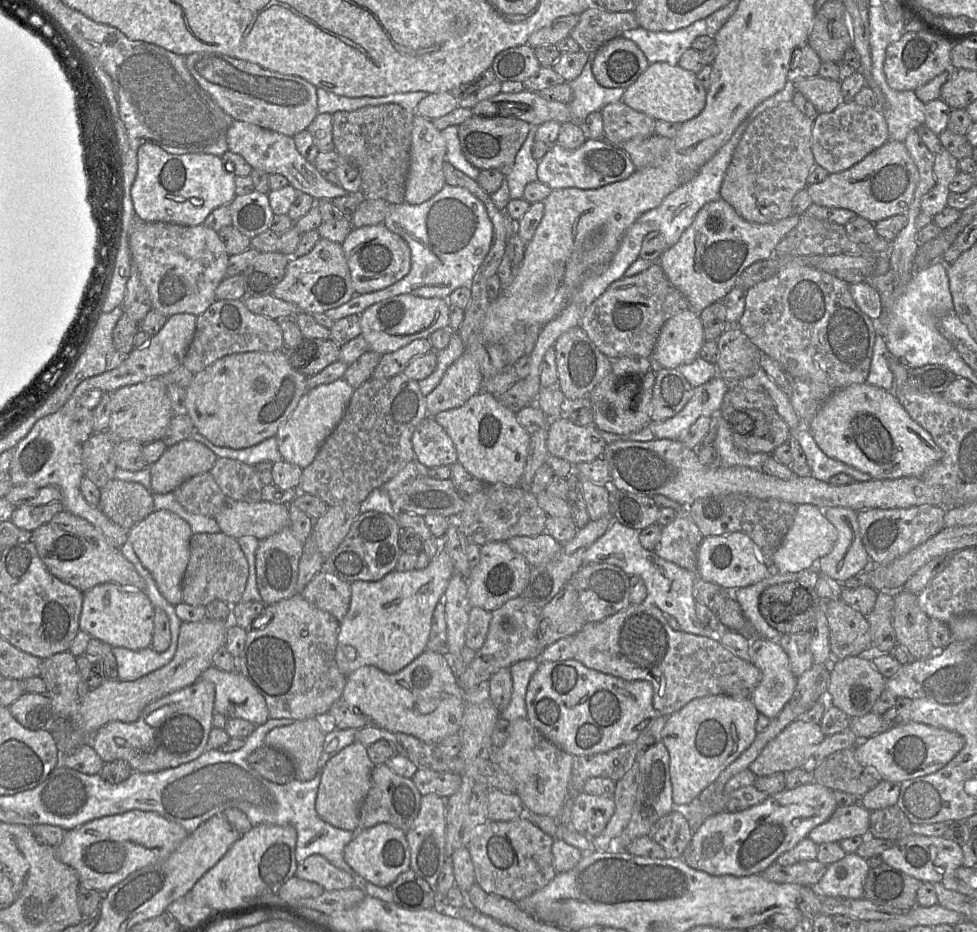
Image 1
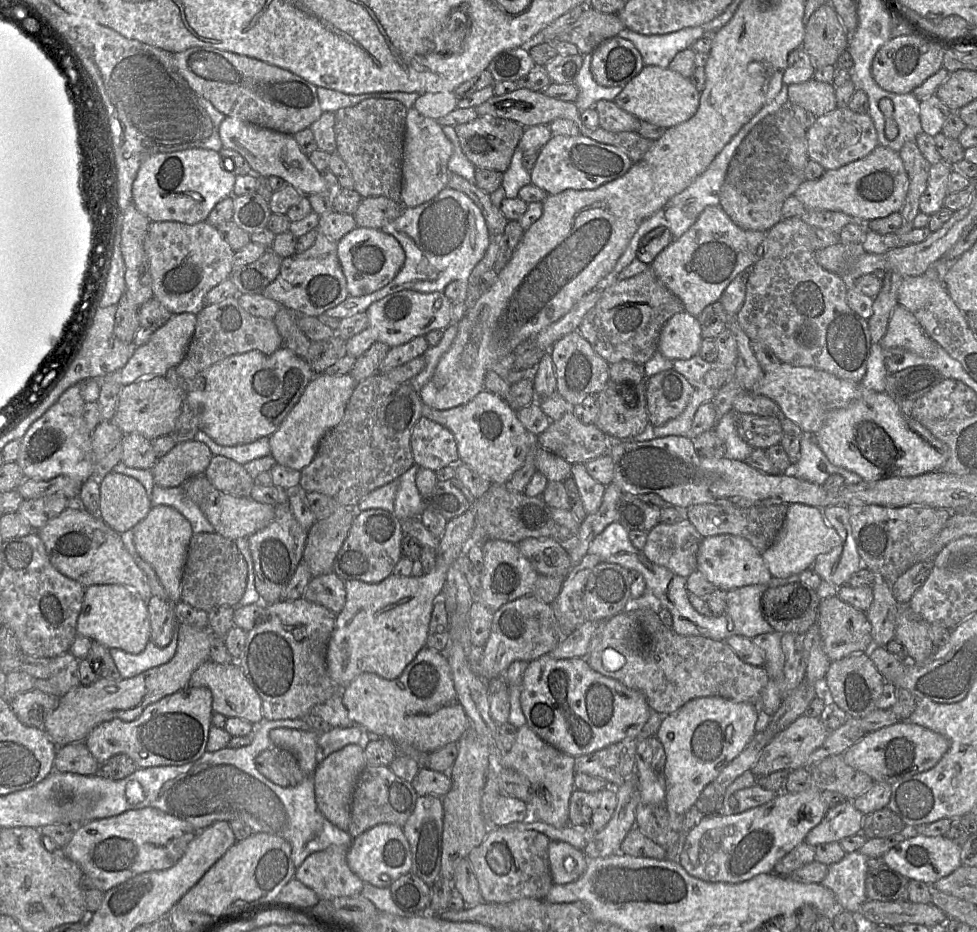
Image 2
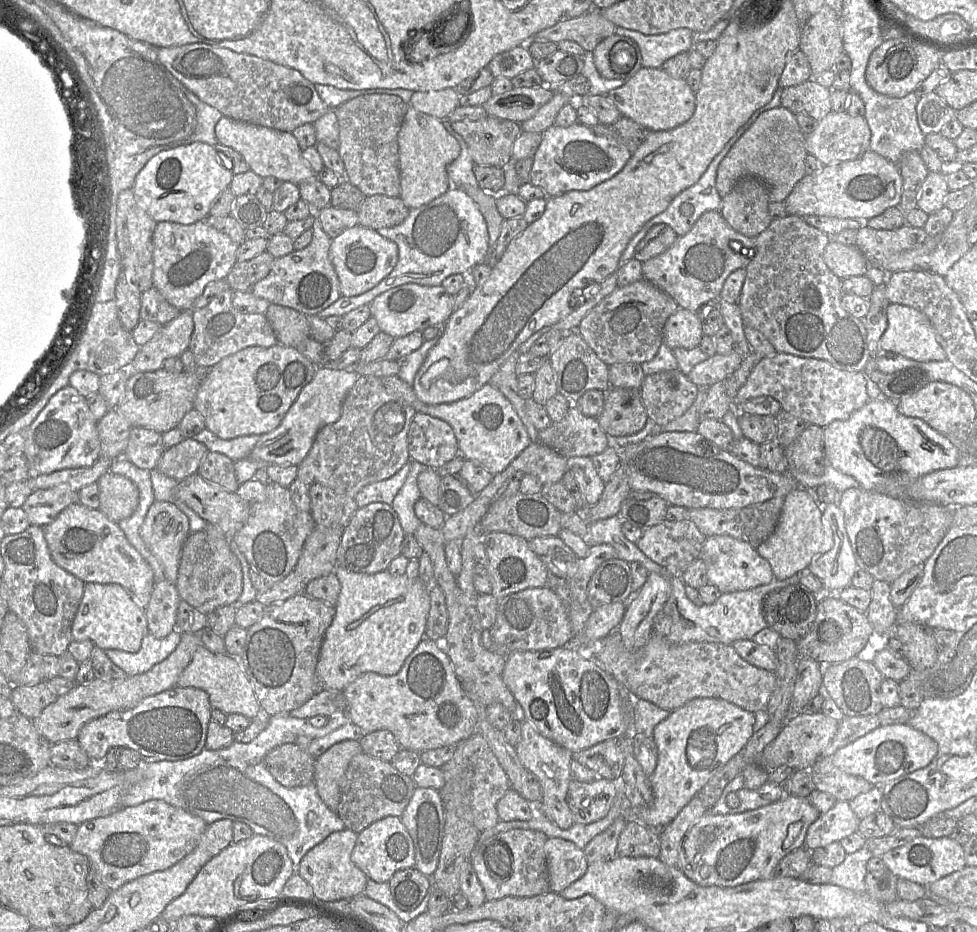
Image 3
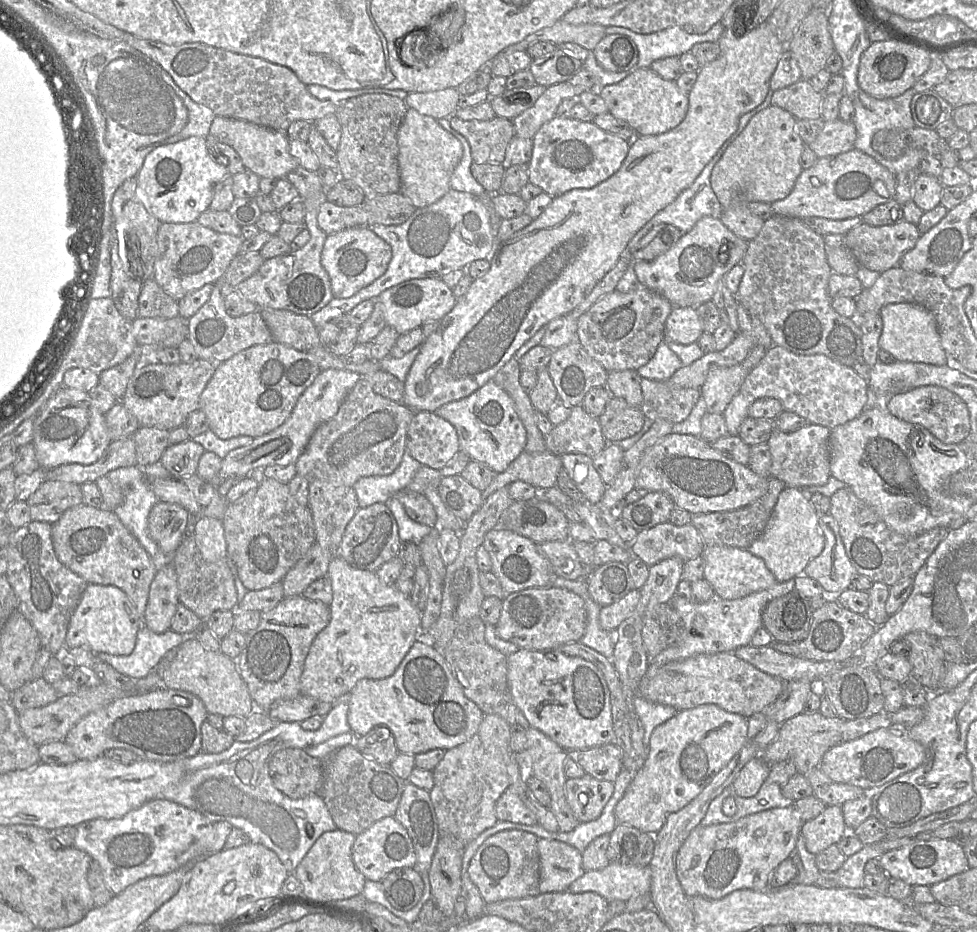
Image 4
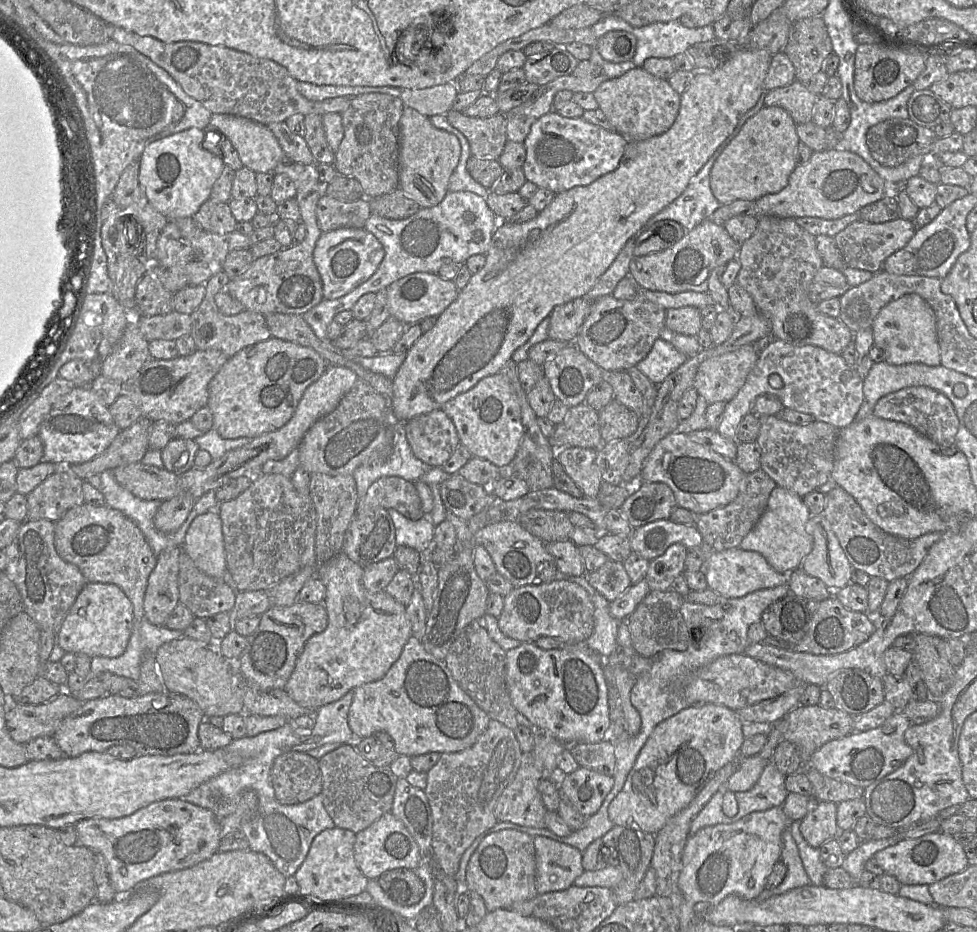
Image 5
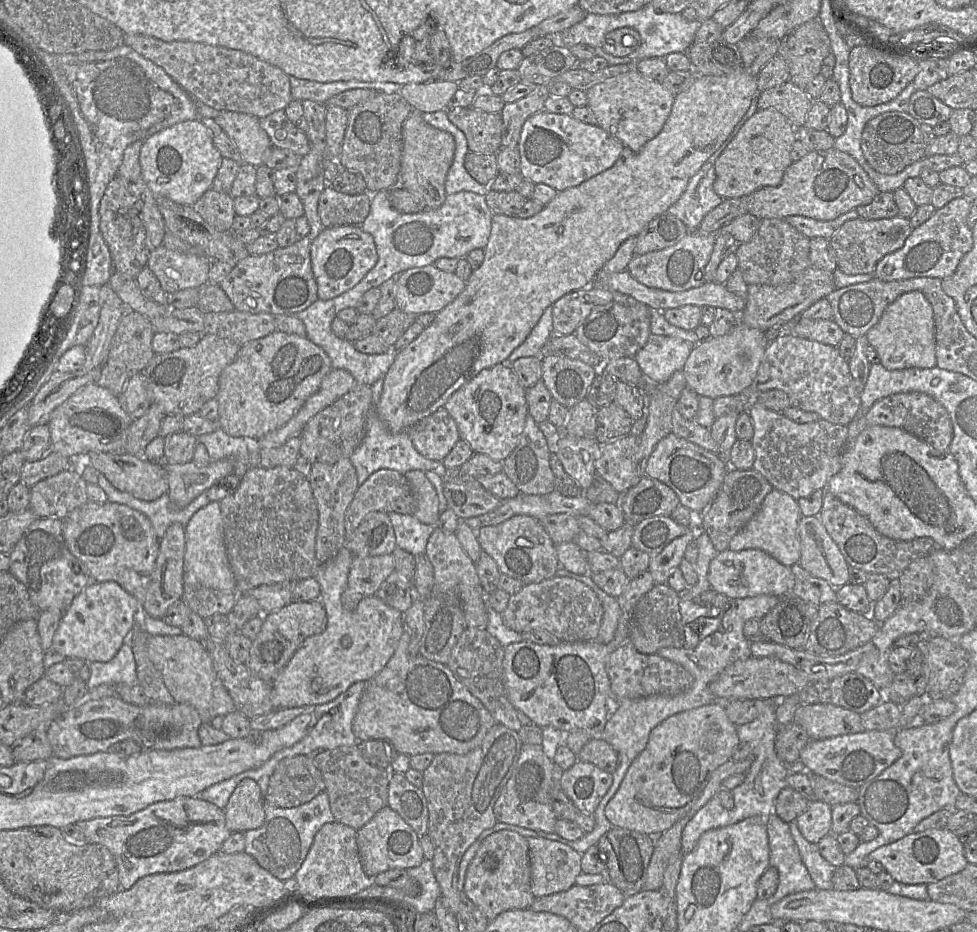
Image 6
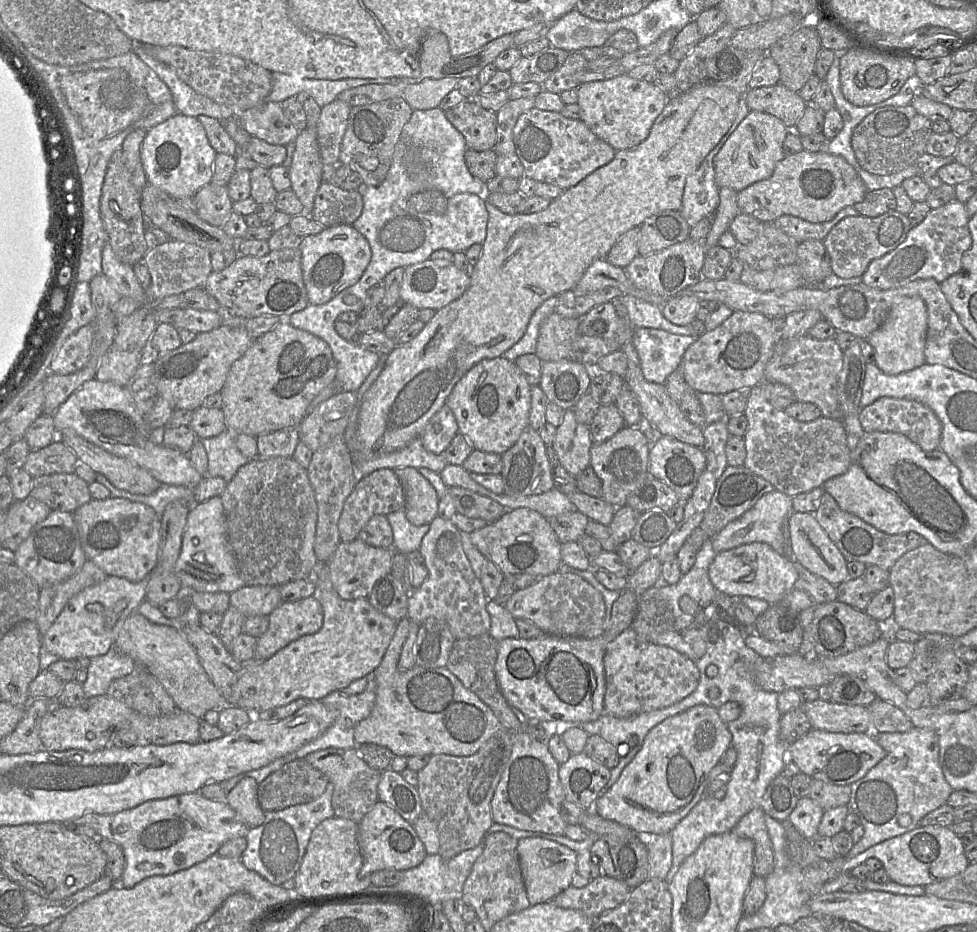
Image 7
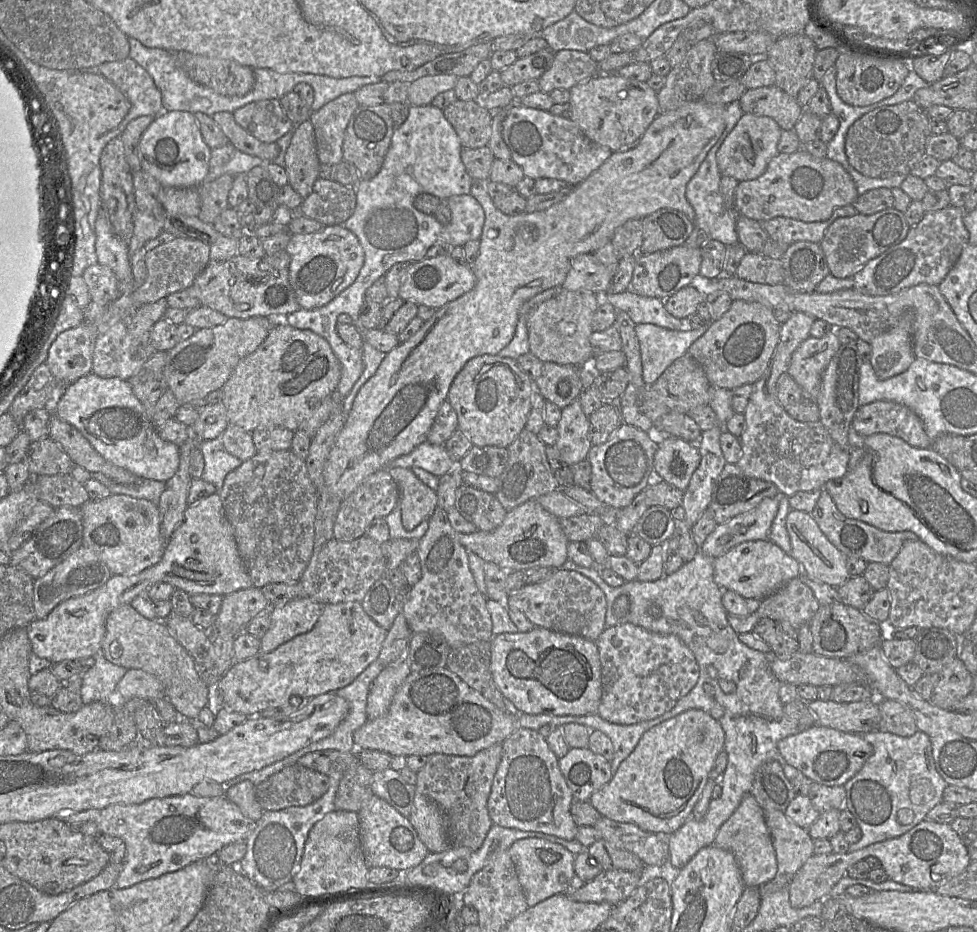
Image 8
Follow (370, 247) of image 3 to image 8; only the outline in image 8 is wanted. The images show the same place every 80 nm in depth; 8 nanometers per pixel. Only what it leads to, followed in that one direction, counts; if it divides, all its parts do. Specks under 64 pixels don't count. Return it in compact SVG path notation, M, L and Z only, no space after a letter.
M344 225L326 226L309 234L294 234L285 251L290 256L289 281L303 309L329 303L356 280L365 260L359 239Z

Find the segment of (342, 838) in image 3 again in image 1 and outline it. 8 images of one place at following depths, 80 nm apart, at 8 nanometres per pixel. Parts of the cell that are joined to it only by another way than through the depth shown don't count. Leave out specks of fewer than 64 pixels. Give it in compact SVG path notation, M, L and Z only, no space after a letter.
M313 854L298 864L295 876L321 885L325 891L355 886L353 877L331 864L324 856Z

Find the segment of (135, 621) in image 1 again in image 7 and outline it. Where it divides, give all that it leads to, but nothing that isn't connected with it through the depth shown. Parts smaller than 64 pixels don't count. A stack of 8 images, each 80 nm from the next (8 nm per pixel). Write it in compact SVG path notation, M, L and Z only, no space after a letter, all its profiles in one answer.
M108 576L102 582L87 587L73 596L64 606L47 632L42 635L43 650L61 660L89 658L106 654L112 647L125 622L146 599L148 577L131 582L125 578Z

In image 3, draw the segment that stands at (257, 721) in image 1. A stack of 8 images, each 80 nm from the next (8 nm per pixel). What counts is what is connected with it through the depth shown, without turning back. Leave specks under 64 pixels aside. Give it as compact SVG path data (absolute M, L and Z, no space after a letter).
M204 645L199 646L190 662L179 678L178 686L195 687L207 692L212 708L225 714L241 714L251 719L262 713L253 686L238 658L227 653L216 654Z

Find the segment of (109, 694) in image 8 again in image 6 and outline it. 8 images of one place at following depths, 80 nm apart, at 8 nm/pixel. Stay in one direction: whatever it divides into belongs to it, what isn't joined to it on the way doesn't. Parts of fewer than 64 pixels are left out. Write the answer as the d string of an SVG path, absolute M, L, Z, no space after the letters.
M129 641L122 645L110 661L90 662L89 669L90 677L86 682L88 693L104 683L126 684L128 686L138 684L135 658Z

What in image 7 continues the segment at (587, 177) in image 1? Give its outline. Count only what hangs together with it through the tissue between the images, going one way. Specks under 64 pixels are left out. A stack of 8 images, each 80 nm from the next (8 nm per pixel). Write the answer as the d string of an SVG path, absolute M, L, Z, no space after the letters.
M536 107L519 116L513 128L513 142L526 177L562 190L578 184L609 163L616 154L616 150L597 137L582 120L566 118L560 112L543 111Z

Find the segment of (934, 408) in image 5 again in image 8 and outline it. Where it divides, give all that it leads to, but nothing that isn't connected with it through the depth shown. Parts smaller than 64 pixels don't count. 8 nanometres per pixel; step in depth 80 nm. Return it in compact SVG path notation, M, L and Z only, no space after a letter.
M879 400L860 406L854 415L851 425L863 437L876 433L885 433L901 438L916 448L927 449L932 444L932 440L926 434L923 422L919 416L909 407L893 401Z

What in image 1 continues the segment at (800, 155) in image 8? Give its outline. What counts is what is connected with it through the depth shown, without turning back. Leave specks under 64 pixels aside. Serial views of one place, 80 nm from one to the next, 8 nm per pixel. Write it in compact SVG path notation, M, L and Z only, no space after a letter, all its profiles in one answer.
M888 140L885 144L868 154L860 162L842 172L829 174L826 179L817 184L810 184L806 190L816 205L829 208L848 209L873 224L894 215L906 214L919 181L919 173L904 142Z

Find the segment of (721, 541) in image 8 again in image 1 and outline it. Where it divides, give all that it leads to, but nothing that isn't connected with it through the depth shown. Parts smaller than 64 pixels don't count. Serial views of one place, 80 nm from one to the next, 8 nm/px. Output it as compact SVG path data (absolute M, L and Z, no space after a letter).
M812 504L798 505L793 524L773 557L776 573L799 573L816 568L818 560L831 552L837 539L837 529L827 520L821 508Z

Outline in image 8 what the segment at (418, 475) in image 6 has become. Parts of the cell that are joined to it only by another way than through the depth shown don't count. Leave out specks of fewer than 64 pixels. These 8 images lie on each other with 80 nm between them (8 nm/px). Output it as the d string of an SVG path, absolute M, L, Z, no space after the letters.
M389 467L388 471L398 486L402 525L406 530L412 530L431 517L437 507L437 493L425 485L411 468Z

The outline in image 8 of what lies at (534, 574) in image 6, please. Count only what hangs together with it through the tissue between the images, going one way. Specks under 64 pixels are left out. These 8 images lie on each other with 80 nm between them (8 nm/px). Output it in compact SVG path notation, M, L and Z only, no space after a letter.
M528 500L507 511L502 523L493 531L458 533L459 542L486 563L494 563L507 572L526 571L531 568L560 569L568 560L568 539L562 531L560 519L545 510L537 500Z

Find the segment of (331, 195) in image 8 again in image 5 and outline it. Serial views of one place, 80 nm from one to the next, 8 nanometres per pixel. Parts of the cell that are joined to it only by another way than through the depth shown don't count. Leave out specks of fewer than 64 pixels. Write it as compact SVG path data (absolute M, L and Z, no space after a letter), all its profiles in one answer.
M324 194L316 207L318 225L323 233L339 228L364 228L370 215L369 199L366 197L342 202Z

